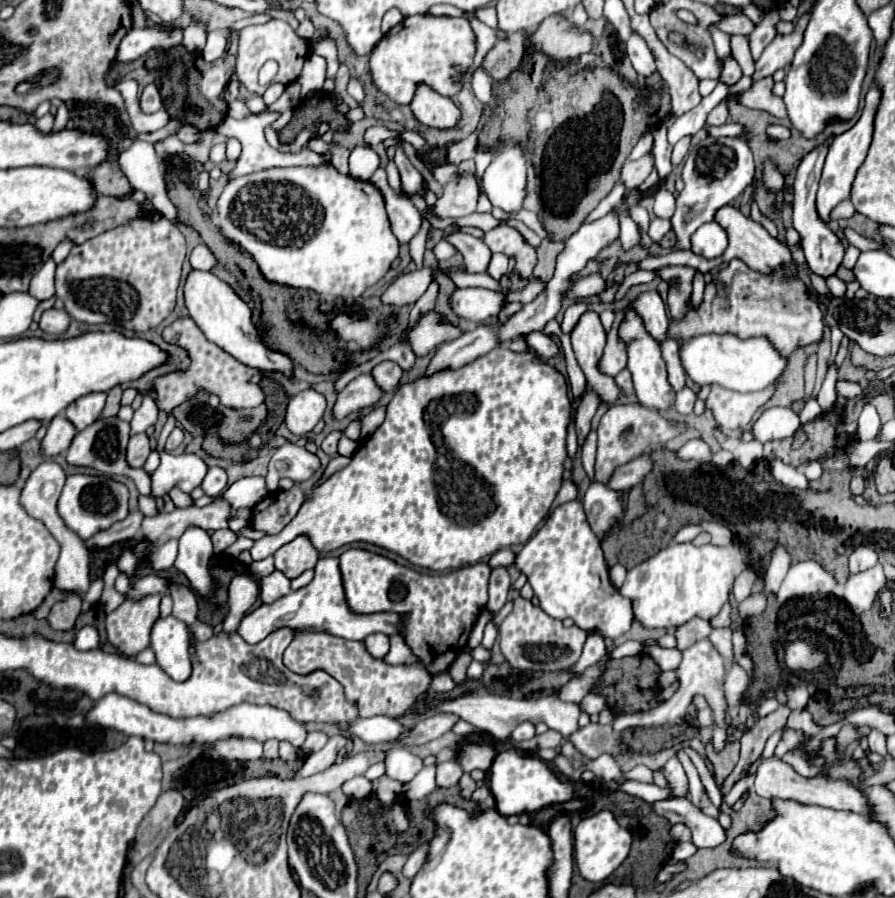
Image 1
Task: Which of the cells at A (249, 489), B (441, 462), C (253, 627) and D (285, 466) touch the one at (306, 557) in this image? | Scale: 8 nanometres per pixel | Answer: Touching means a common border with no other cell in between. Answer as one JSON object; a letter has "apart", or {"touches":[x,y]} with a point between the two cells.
{"A":"apart","B":{"touches":[297,538]},"C":{"touches":[317,561]},"D":"apart"}

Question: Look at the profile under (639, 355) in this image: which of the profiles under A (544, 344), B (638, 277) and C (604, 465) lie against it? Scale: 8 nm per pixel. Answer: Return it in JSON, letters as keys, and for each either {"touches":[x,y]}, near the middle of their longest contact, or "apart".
{"A":"apart","B":"apart","C":{"touches":[648,407]}}

